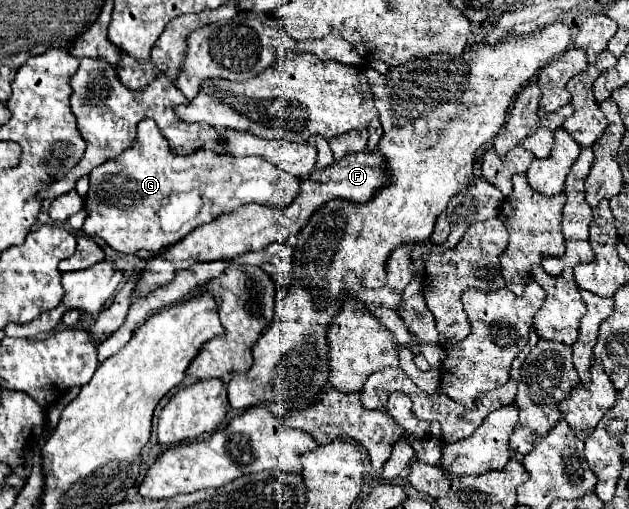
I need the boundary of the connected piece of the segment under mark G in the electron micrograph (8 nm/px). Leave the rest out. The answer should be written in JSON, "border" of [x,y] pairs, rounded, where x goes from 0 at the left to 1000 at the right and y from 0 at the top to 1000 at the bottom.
{"border":[[[224,236],[218,275],[186,310],[141,342],[141,424],[132,440],[138,464],[167,472],[192,499],[224,491],[256,495],[304,452],[361,420],[386,401],[459,405],[475,377],[469,346],[412,306],[345,306],[313,295],[304,306],[272,303],[266,275],[243,236]]]}

